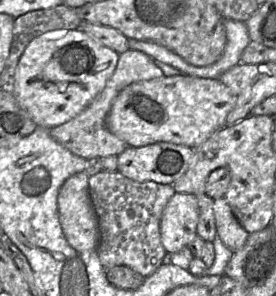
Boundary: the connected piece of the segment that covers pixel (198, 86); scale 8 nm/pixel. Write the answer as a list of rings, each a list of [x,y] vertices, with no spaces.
[[[188,75],[163,76],[148,81],[133,83],[115,98],[106,118],[108,130],[128,146],[142,147],[157,142],[196,148],[214,132],[226,126],[226,118],[234,106],[234,95],[219,79],[200,78]]]

